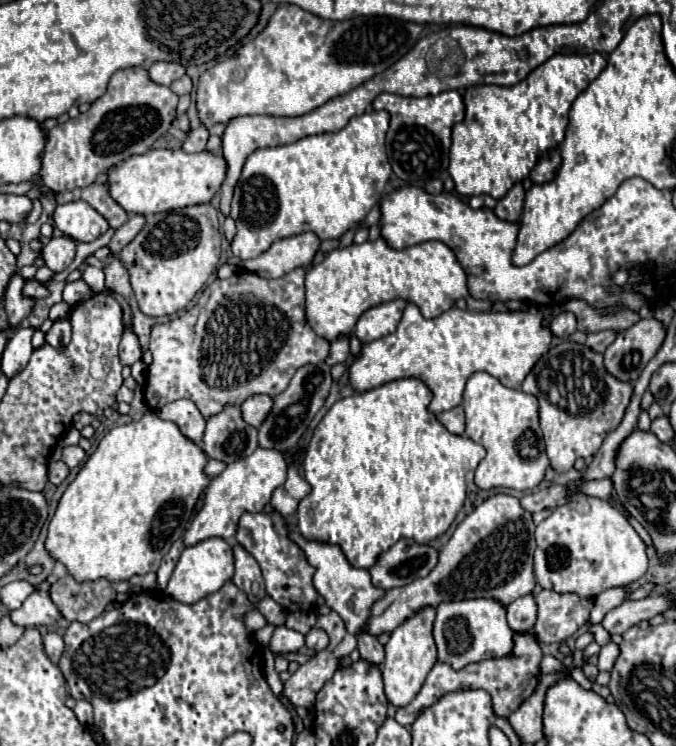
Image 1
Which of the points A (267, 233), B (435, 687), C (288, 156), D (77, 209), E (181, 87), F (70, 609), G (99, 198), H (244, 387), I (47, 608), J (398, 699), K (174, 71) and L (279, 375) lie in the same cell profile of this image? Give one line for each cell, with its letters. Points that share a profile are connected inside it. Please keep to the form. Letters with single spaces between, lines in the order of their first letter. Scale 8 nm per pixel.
A C
B
D
E
F
G
H L
I
J
K

